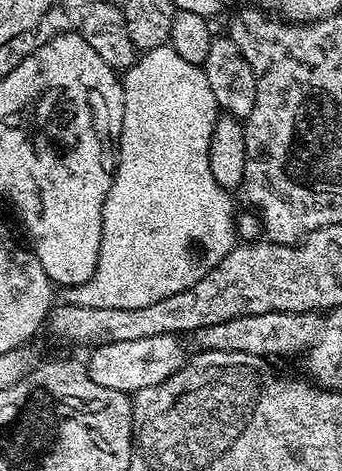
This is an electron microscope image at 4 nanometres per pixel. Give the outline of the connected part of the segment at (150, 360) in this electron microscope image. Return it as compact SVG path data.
M175 335L159 337L142 337L140 341L115 341L102 343L92 348L87 366L89 376L97 385L107 385L107 389L115 389L126 393L136 393L139 389L147 389L147 385L159 385L167 377L171 377L187 358L187 350L180 338Z

